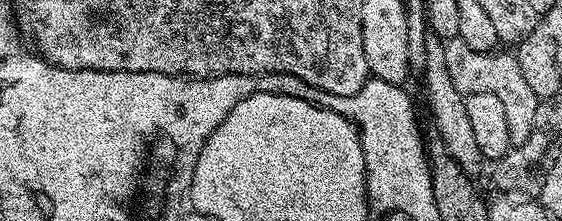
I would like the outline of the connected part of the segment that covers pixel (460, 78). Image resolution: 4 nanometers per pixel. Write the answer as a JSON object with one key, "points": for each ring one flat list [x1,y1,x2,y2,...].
{"points":[[458,39,448,40,444,44,443,50,445,51,445,67,449,67,449,75,453,79,453,83,460,87,471,85,467,87,477,87,478,92,496,97,505,106,512,146,525,143,525,139,532,130,533,115,536,114,540,98,533,91,533,87,529,87,529,83,525,83,525,75,521,75,518,56,514,52,482,53,473,51,473,47,469,47]]}

